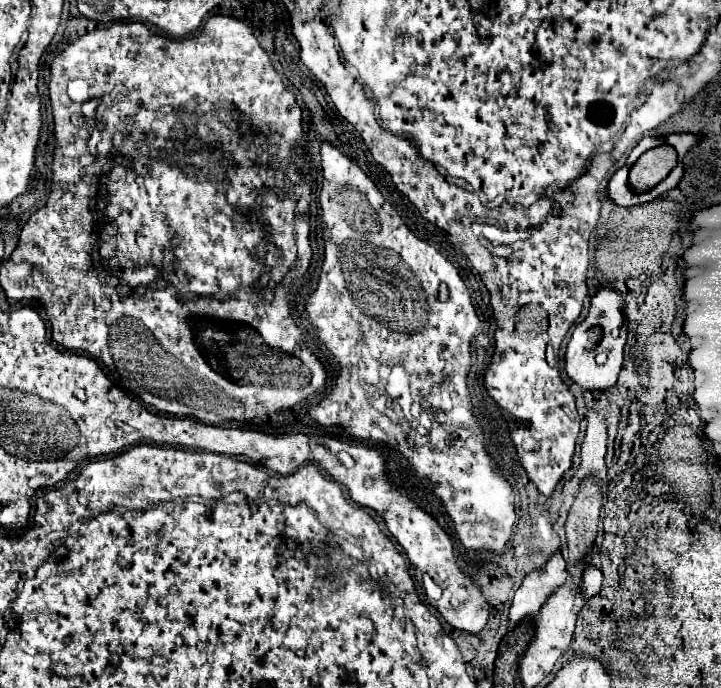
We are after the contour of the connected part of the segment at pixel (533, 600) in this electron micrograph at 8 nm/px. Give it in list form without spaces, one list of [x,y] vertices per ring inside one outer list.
[[[558,551],[546,561],[546,565],[540,571],[532,571],[524,577],[520,589],[514,595],[508,621],[516,625],[524,619],[534,619],[552,595],[552,591],[562,587],[568,581],[568,577],[570,575],[566,571],[566,561]]]

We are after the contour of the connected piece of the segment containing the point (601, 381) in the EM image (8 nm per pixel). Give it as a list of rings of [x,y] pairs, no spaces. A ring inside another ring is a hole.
[[[604,287],[592,297],[588,317],[572,333],[572,339],[566,347],[566,375],[584,391],[606,391],[614,387],[622,367],[624,343],[626,343],[626,321],[622,315],[622,297],[614,289]],[[592,327],[602,329],[602,339],[596,345],[590,345],[588,333]]]

